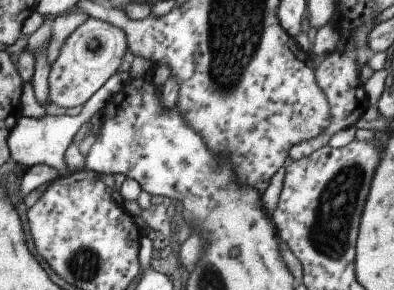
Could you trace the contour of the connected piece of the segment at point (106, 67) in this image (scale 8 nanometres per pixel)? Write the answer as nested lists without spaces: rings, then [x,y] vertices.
[[[88,17],[61,44],[47,76],[48,100],[57,107],[70,109],[85,105],[105,82],[117,72],[127,48],[125,32],[109,22]]]

